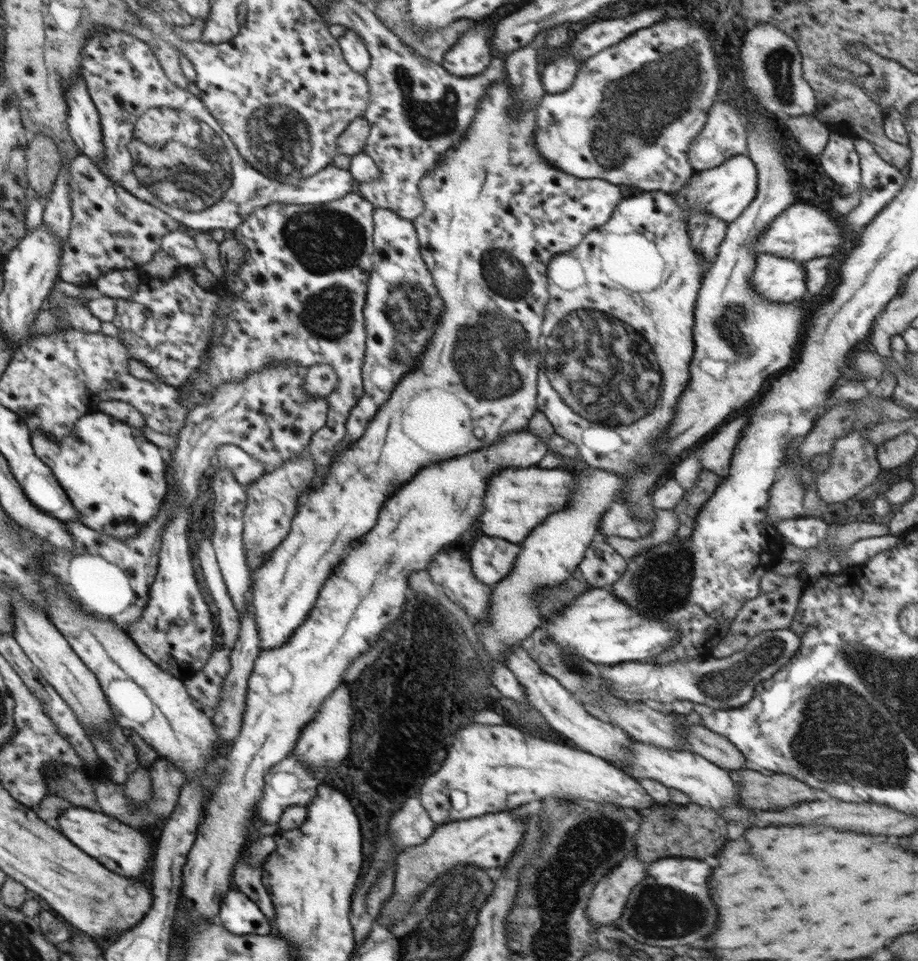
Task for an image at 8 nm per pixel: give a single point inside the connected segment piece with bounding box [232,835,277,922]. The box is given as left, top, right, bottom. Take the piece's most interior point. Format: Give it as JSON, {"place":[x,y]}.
{"place":[247,877]}

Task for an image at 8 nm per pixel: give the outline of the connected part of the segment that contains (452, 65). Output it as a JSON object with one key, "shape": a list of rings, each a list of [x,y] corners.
{"shape":[[[489,16],[476,20],[475,25],[446,52],[441,65],[452,76],[476,76],[484,72],[493,58],[489,42],[492,35]]]}

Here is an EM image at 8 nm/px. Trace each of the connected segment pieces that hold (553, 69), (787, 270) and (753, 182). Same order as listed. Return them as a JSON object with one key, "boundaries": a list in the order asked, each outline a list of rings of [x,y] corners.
{"boundaries":[[[[560,56],[550,64],[546,63],[543,74],[539,75],[543,89],[552,95],[568,90],[581,66],[582,60],[577,60],[575,56]]],[[[770,252],[758,254],[753,276],[754,291],[770,302],[797,302],[808,290],[803,264]]],[[[737,155],[725,160],[724,163],[716,166],[715,168],[707,169],[706,171],[696,171],[690,182],[686,183],[678,192],[670,194],[673,196],[674,201],[678,203],[678,207],[682,209],[682,215],[684,219],[688,222],[688,219],[692,217],[694,211],[703,211],[710,213],[718,217],[718,219],[731,223],[738,219],[738,216],[742,215],[742,212],[751,205],[754,201],[754,197],[757,193],[757,183],[758,183],[758,170],[754,162],[746,155]]]]}

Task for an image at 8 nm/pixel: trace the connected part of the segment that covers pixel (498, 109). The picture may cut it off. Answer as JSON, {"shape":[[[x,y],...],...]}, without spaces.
{"shape":[[[509,78],[496,80],[491,84],[487,95],[478,105],[477,113],[472,124],[464,133],[462,140],[454,144],[452,149],[448,149],[440,159],[436,159],[438,165],[426,173],[426,177],[420,181],[420,192],[424,212],[412,220],[417,232],[420,254],[423,261],[431,272],[432,279],[438,295],[443,300],[443,309],[437,325],[434,325],[432,336],[429,338],[425,350],[421,352],[421,359],[417,362],[417,367],[408,371],[398,381],[394,387],[390,398],[378,409],[372,422],[366,427],[364,434],[354,441],[349,447],[342,451],[337,459],[331,463],[329,474],[325,476],[320,487],[316,487],[311,493],[305,494],[303,500],[299,502],[299,511],[291,522],[291,532],[288,536],[271,552],[271,555],[263,562],[261,568],[257,568],[252,573],[252,597],[250,602],[256,616],[256,630],[258,630],[258,644],[261,652],[270,652],[276,648],[282,648],[290,642],[290,637],[307,621],[310,610],[314,608],[314,603],[320,594],[323,584],[329,578],[333,568],[341,562],[342,557],[347,553],[351,544],[361,539],[367,532],[376,526],[379,512],[389,496],[398,491],[408,480],[414,478],[416,473],[425,466],[434,462],[448,460],[455,456],[470,454],[482,446],[494,444],[503,434],[522,431],[529,426],[531,416],[537,411],[537,379],[540,374],[545,373],[543,356],[545,348],[538,346],[538,338],[541,335],[540,328],[544,320],[544,310],[549,299],[547,290],[546,271],[548,263],[554,255],[572,250],[586,236],[586,233],[593,228],[601,227],[614,213],[614,208],[623,200],[620,196],[619,185],[610,184],[601,179],[580,179],[570,174],[556,169],[554,165],[538,151],[536,141],[537,121],[535,108],[523,110],[515,104],[515,94]]]}

